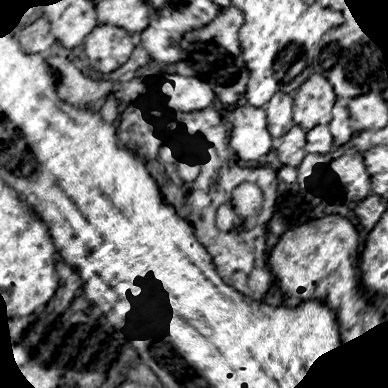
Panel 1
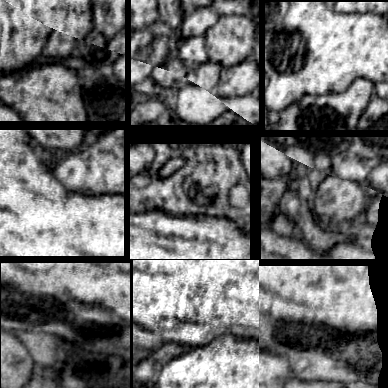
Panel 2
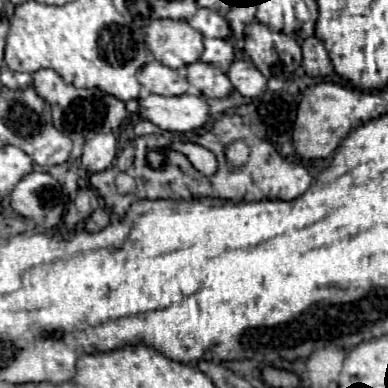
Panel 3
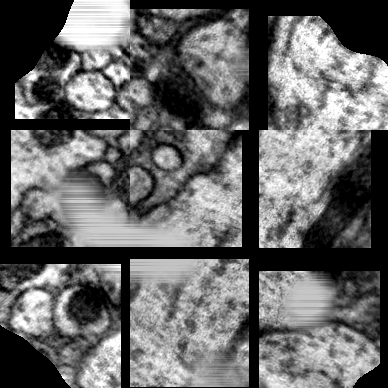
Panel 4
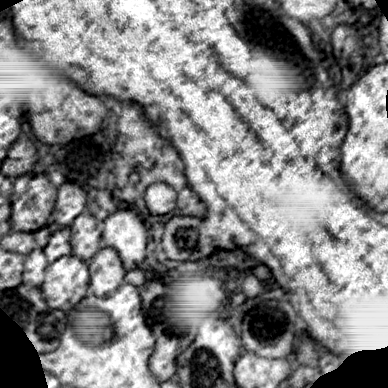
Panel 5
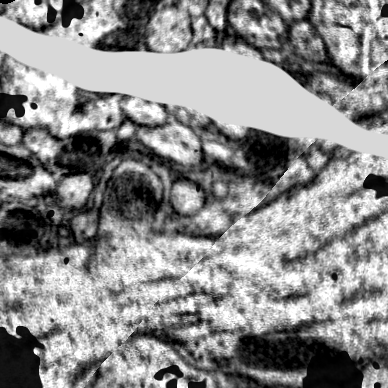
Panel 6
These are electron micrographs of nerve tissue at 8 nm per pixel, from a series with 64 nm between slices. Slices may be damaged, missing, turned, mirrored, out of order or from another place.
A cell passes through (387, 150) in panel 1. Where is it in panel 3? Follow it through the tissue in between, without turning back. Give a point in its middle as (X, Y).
(277, 5)

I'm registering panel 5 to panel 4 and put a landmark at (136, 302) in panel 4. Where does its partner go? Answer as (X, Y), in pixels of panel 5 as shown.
(284, 271)

